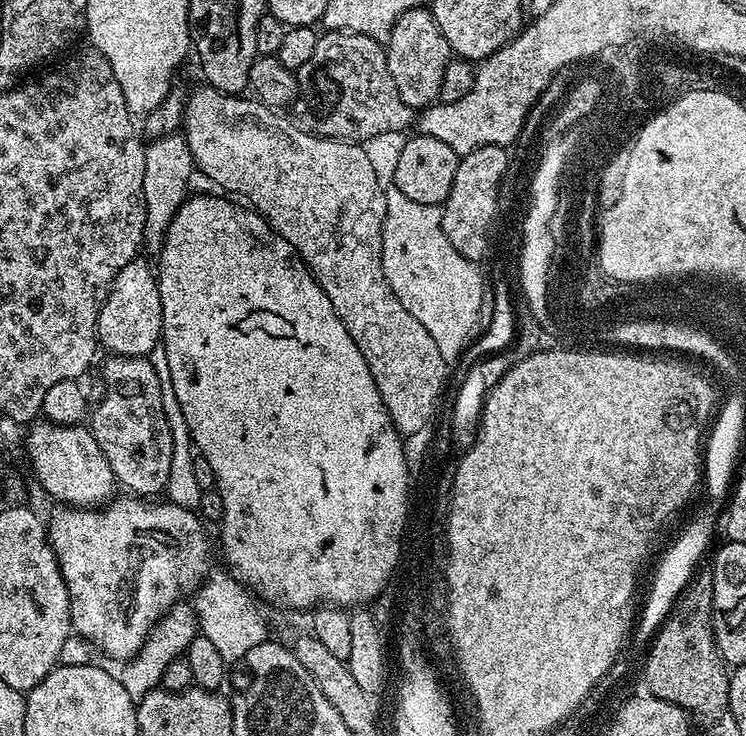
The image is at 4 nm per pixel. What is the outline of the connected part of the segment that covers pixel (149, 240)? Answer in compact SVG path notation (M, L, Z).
M169 133L153 139L146 147L143 168L143 200L146 202L146 226L144 227L143 249L152 258L159 257L164 248L165 236L174 214L188 196L188 182L194 174L192 155L183 135Z

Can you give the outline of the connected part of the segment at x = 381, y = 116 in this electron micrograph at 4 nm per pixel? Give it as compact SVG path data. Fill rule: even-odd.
M325 31L314 46L310 62L298 72L308 70L314 72L316 90L328 90L328 96L336 96L328 98L328 137L332 140L368 142L364 140L413 127L414 110L402 102L398 86L394 86L388 53L381 41L357 32Z

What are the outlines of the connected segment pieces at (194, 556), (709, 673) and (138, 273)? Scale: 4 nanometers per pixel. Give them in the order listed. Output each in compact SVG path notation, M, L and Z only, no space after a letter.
M132 494L120 495L117 495L107 507L74 508L71 506L56 506L56 509L52 512L52 517L47 517L46 527L48 540L52 543L52 549L62 572L62 578L66 582L66 590L70 594L70 618L72 619L73 633L79 636L81 640L91 644L93 649L100 651L101 648L110 659L125 662L138 654L144 640L150 634L151 628L166 615L172 606L185 598L191 597L200 588L202 581L209 575L210 567L208 568L208 540L204 537L205 525L195 511L192 511L188 516L176 516L176 520L172 520L172 516L168 516L168 520L164 520L164 524L168 524L168 536L148 536L148 516L144 516L144 510L149 501L144 498L137 498Z
M698 571L676 602L679 605L676 615L661 633L652 652L649 680L656 692L684 704L695 719L697 716L700 720L716 720L728 712L730 668L720 656L712 629L714 582L711 571Z
M144 258L131 260L116 277L112 279L112 287L108 296L100 305L96 338L101 349L113 356L148 357L150 350L161 343L164 327L162 326L162 302L157 273L147 264Z

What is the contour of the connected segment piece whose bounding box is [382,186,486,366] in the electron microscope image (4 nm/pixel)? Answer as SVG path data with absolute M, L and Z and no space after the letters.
M395 188L386 191L386 218L382 230L382 270L386 274L386 282L390 282L390 290L426 326L430 338L438 345L438 354L449 366L455 365L467 351L469 345L477 341L486 325L486 306L484 310L484 293L486 287L480 283L473 268L466 266L465 258L453 252L450 242L442 226L442 212L435 204L414 202L414 198L406 198Z

